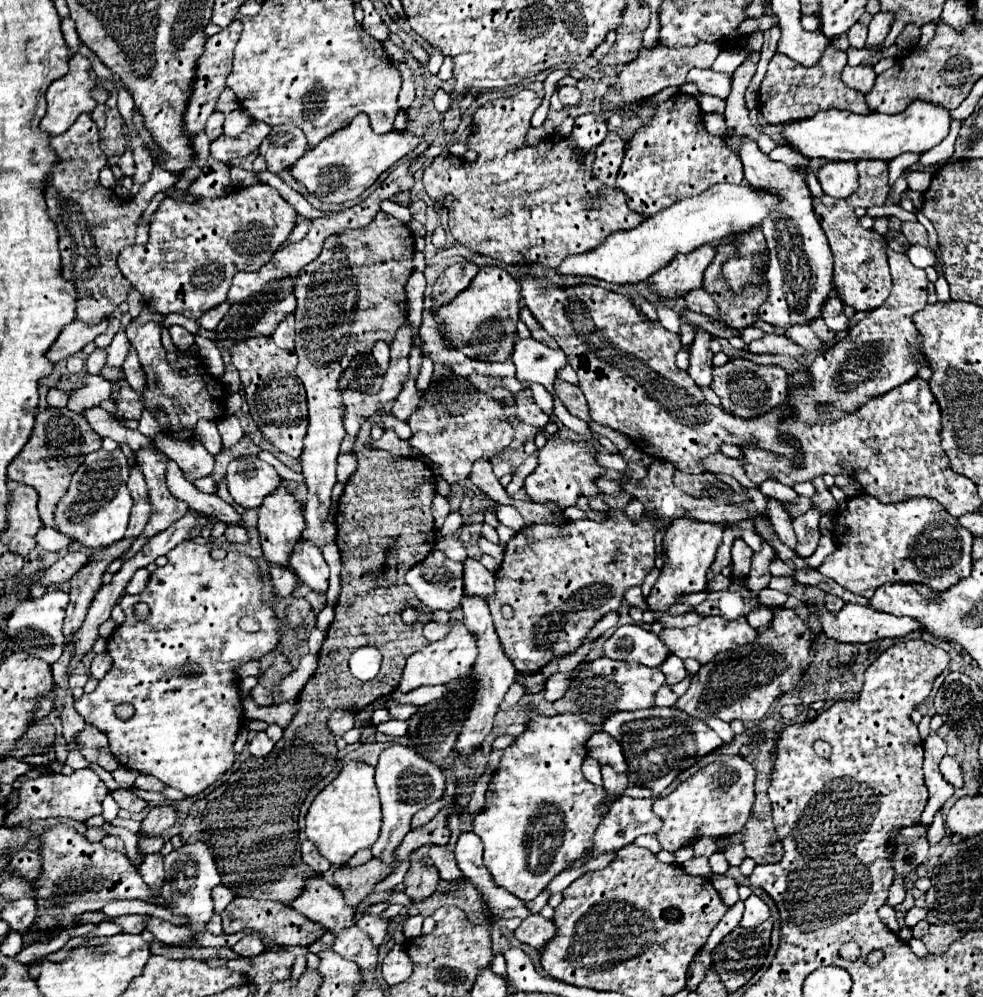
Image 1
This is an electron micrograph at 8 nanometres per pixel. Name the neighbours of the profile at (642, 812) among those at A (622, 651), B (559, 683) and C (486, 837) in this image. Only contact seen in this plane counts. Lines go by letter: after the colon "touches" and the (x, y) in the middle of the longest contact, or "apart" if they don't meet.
A: apart
B: apart
C: touches (590, 840)

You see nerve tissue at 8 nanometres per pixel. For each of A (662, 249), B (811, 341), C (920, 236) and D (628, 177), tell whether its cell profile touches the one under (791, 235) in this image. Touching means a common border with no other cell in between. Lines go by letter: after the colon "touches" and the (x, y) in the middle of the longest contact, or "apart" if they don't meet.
A: touches (769, 190)
B: touches (793, 324)
C: apart
D: touches (742, 166)

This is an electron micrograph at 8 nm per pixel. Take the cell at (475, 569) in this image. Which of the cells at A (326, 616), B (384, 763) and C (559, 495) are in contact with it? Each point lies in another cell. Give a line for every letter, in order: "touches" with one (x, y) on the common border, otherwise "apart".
A: apart
B: apart
C: apart

